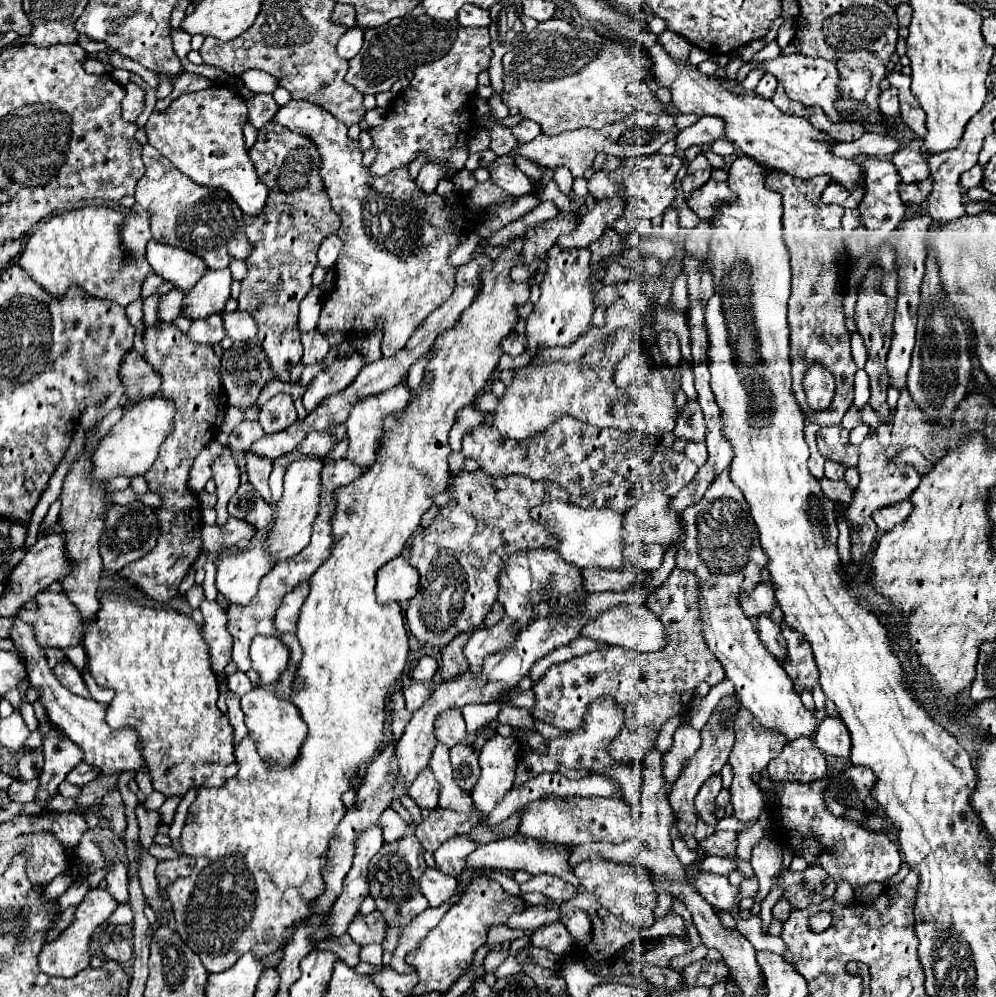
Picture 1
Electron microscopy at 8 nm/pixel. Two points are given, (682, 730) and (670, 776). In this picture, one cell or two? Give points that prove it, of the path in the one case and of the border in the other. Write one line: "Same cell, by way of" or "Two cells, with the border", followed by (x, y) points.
Same cell, by way of (678, 753)

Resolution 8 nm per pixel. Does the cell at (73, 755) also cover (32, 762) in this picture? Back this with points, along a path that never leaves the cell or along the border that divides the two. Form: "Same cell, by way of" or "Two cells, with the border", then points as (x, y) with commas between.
Two cells, with the border (38, 780), (40, 772), (42, 772), (42, 768), (44, 765), (44, 755), (41, 750)

